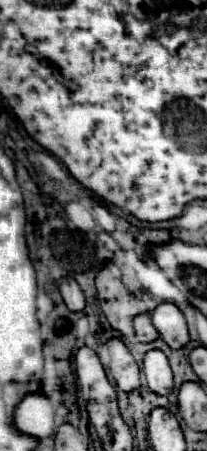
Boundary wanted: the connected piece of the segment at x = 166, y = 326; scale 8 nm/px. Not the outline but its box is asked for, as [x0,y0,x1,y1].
[152,303,190,349]

